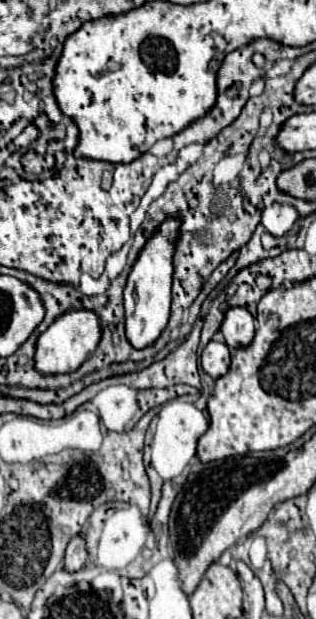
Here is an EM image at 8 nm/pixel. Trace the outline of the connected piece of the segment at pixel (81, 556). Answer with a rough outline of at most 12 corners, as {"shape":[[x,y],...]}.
{"shape":[[75,536],[65,552],[65,570],[75,572],[87,564],[83,536]]}

